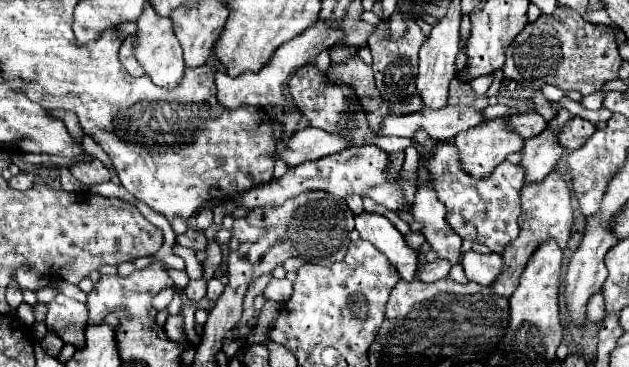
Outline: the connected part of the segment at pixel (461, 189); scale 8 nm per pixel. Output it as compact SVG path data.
M439 142L433 150L433 156L425 160L425 166L431 174L431 184L437 190L439 200L445 204L447 208L447 224L451 226L451 230L455 230L455 234L459 234L463 240L471 240L471 242L479 242L491 248L491 252L501 254L505 250L505 246L517 238L519 234L519 224L517 218L521 214L521 188L523 188L523 168L503 162L501 166L495 168L495 172L483 180L475 180L469 174L465 174L461 170L459 164L459 156L457 156L457 148L453 144L447 142Z

